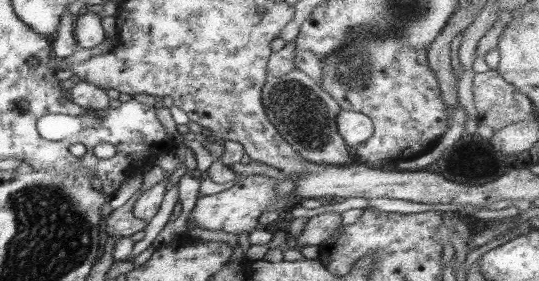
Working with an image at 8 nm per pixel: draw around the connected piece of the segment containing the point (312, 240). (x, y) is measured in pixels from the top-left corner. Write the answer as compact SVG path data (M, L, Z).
M327 212L309 218L302 233L295 237L293 245L298 248L320 245L341 225L341 214Z

